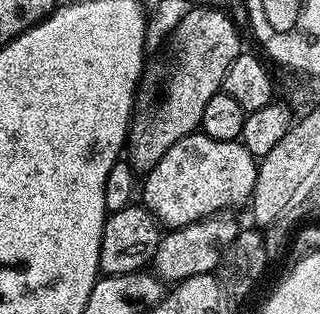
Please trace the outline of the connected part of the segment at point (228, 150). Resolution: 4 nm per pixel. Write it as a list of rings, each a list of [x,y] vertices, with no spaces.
[[[196,131],[190,136],[179,138],[163,158],[144,177],[139,188],[139,196],[143,199],[144,207],[148,208],[162,225],[170,229],[182,228],[203,220],[206,216],[216,216],[226,210],[233,210],[236,204],[241,204],[250,199],[257,178],[258,161],[253,157],[244,144],[236,140],[216,140],[206,132]]]

